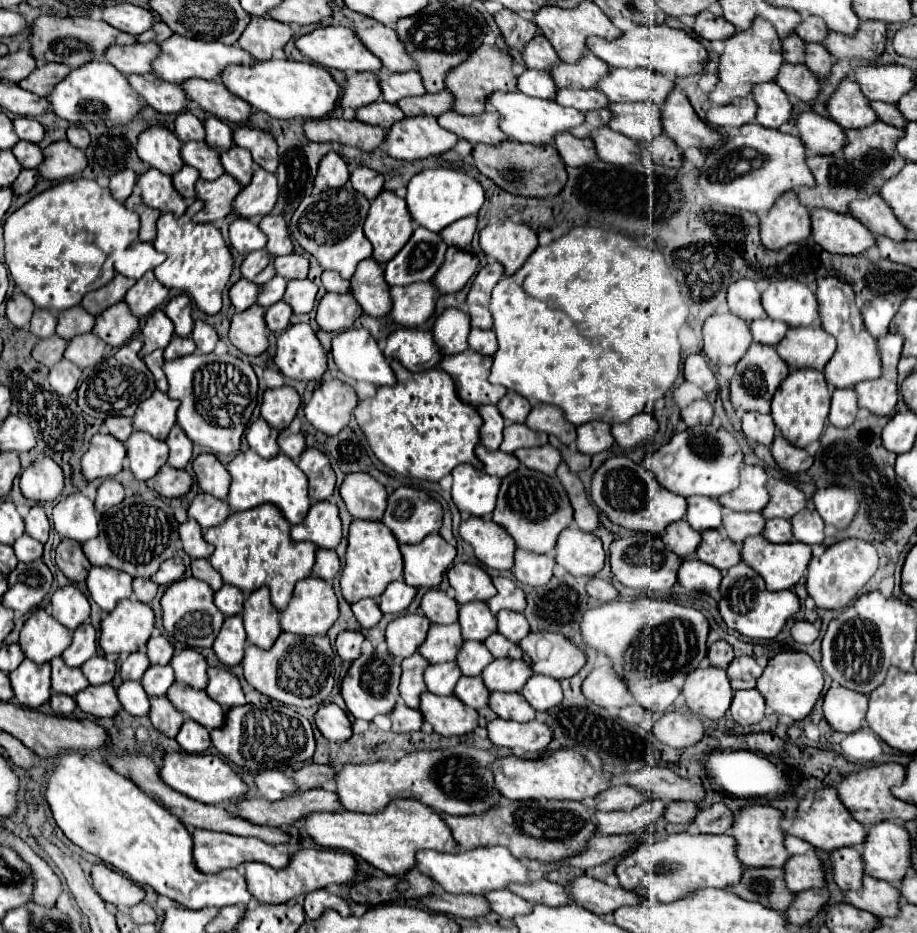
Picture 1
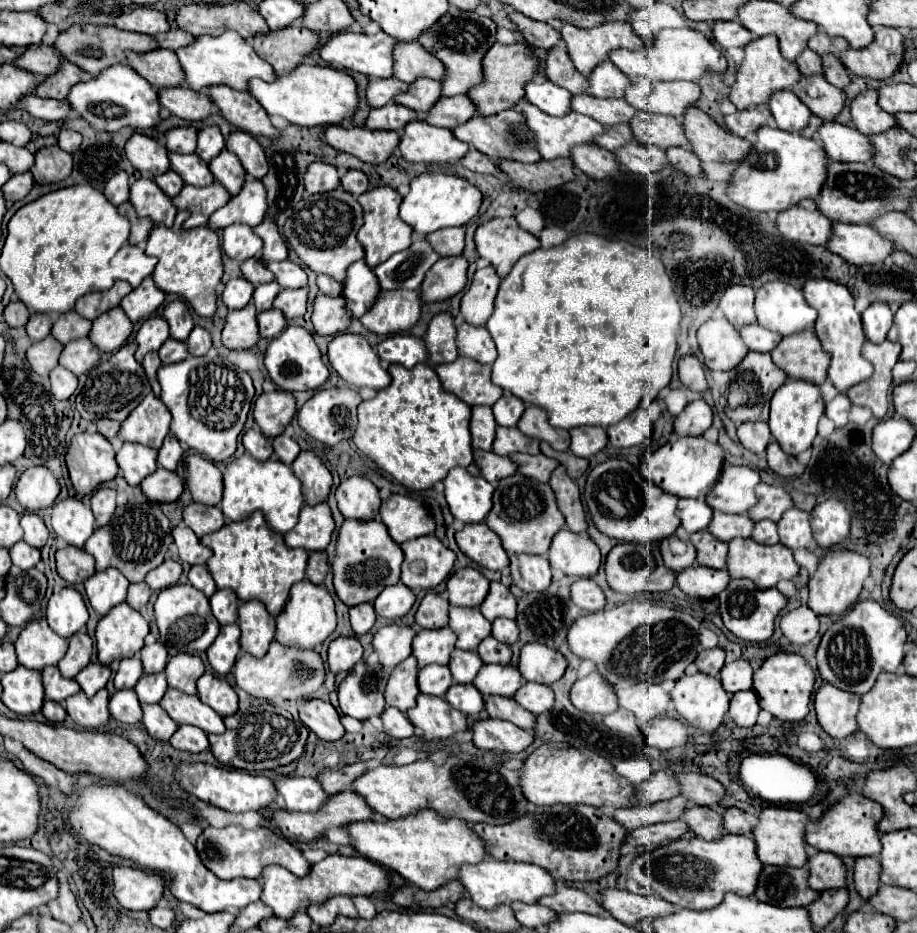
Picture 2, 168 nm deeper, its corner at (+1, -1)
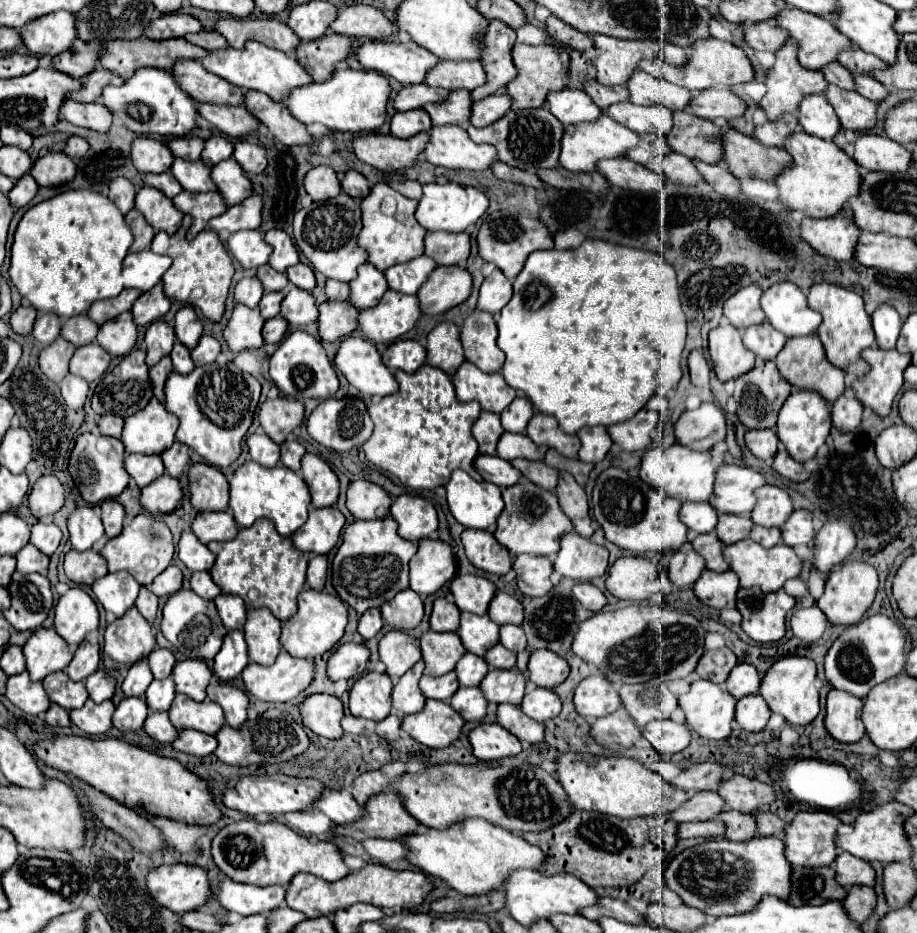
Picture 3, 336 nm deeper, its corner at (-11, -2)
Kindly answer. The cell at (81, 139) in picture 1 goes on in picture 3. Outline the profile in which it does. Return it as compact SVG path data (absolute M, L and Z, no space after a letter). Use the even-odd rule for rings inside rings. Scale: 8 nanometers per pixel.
M72 135L68 139L68 145L64 149L64 153L70 157L82 157L86 151L88 151L88 141L82 137L76 137L76 135Z

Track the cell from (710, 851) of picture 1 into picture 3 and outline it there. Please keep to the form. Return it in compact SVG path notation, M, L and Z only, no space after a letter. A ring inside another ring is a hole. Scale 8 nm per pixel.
M754 837L744 843L734 843L728 839L716 839L716 841L706 841L702 845L684 849L678 853L670 863L666 865L666 885L690 907L696 907L704 911L706 915L712 917L722 917L722 915L740 915L756 901L760 901L762 895L774 895L778 899L788 897L788 873L792 867L788 861L784 861L784 843L778 837Z

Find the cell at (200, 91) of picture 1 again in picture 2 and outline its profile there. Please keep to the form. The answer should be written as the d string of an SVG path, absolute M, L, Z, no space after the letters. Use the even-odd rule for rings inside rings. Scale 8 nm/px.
M228 86L210 88L210 98L220 108L222 116L252 136L276 138L278 130L272 126L266 110L250 92L238 92Z

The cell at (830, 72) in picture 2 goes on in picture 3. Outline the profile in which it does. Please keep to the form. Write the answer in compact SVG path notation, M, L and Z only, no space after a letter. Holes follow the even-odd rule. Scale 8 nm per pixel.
M854 75L854 91L866 99L872 99L872 101L880 101L888 95L886 87L870 75Z

